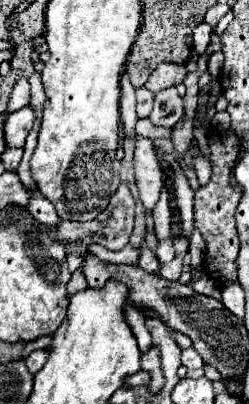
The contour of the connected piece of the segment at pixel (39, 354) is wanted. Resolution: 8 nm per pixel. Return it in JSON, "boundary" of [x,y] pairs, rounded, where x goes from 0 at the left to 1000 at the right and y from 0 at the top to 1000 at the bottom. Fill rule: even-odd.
{"boundary":[[[141,866],[141,871],[124,871],[124,876],[100,886],[100,901],[108,901],[108,911],[116,911],[124,926],[157,921],[181,896],[189,896],[189,866]]]}

